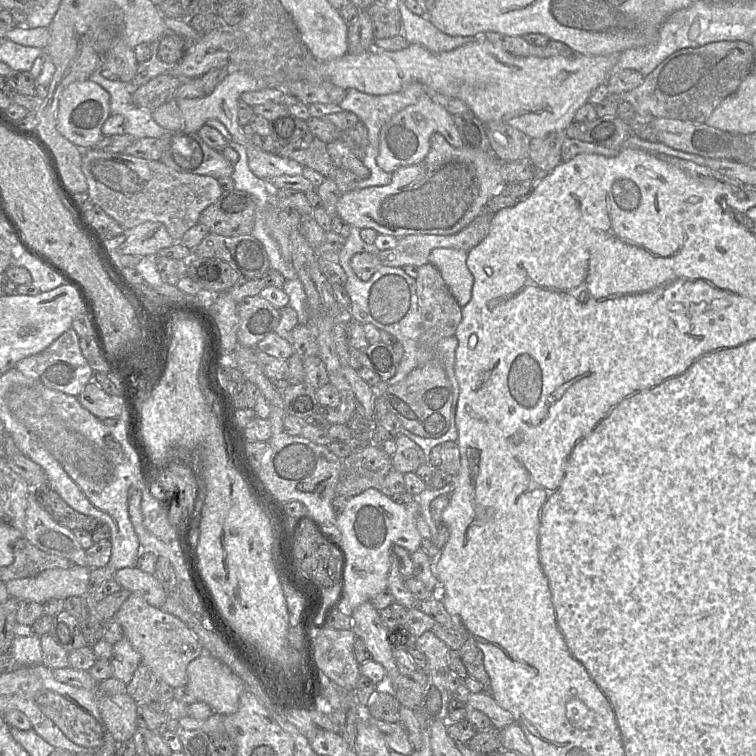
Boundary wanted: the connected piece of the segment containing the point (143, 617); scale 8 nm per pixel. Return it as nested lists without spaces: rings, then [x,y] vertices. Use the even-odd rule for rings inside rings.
[[[131,593],[113,619],[120,624],[124,637],[141,656],[141,662],[149,667],[159,681],[172,688],[187,684],[187,666],[203,653],[203,648],[182,620],[150,605],[138,593]]]

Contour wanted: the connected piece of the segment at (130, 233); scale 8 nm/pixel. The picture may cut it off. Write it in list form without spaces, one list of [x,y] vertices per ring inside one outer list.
[[[148,221],[129,230],[124,230],[125,242],[121,254],[134,256],[155,255],[159,250],[172,246],[175,240],[164,224]]]

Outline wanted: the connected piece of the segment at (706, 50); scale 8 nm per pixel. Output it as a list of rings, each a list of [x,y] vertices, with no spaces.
[[[719,41],[697,48],[680,49],[663,60],[637,88],[610,94],[617,102],[628,102],[641,116],[704,123],[714,109],[735,93],[751,73],[755,53],[750,42]]]

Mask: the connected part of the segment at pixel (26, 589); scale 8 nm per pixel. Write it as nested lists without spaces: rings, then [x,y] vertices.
[[[72,565],[68,569],[47,569],[35,576],[6,582],[9,597],[42,604],[50,599],[87,595],[90,568]]]

